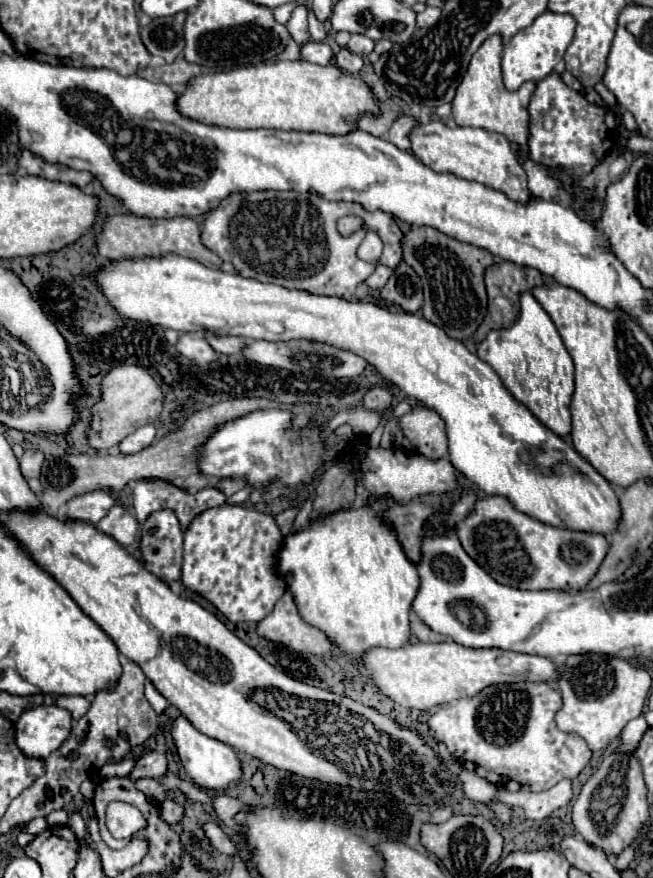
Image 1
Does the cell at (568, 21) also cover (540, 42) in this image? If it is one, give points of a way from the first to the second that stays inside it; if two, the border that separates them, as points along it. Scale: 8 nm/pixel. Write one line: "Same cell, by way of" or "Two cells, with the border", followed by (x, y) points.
Same cell, by way of (551, 43)

